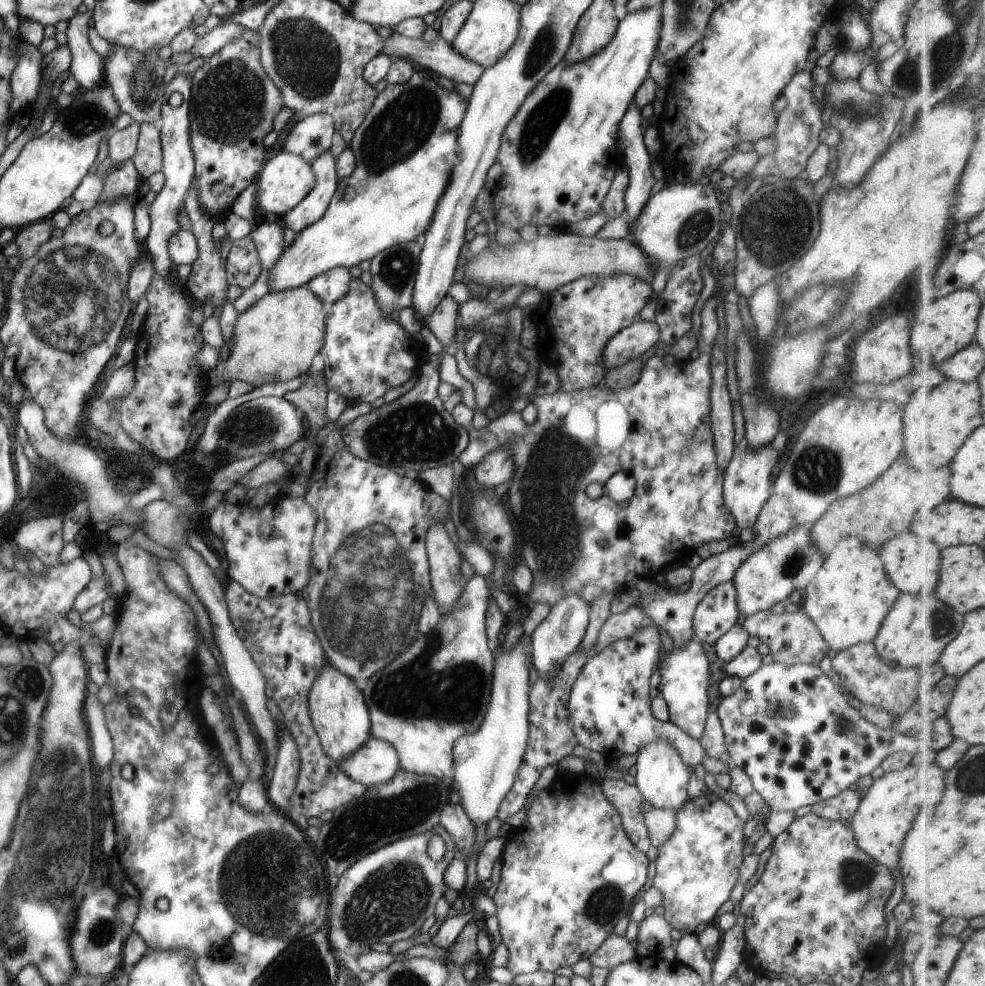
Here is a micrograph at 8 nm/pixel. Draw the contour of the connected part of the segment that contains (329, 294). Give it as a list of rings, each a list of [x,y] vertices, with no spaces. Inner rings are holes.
[[[334,267],[310,280],[306,286],[329,307],[346,296],[351,278],[348,267]]]

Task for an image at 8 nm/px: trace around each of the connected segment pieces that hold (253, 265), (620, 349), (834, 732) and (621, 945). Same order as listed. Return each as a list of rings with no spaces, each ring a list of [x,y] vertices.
[[[250,235],[232,240],[225,267],[229,286],[236,285],[245,290],[256,282],[262,268],[256,245]]]
[[[636,320],[619,330],[605,344],[603,365],[606,371],[640,357],[650,347],[660,344],[660,327],[655,322]]]
[[[807,664],[762,665],[742,681],[736,692],[722,697],[717,711],[729,752],[729,768],[738,767],[750,777],[754,790],[771,811],[795,813],[802,806],[832,798],[859,778],[870,775],[893,752],[907,752],[919,759],[947,749],[956,740],[947,716],[938,719],[932,737],[911,737],[897,733],[892,727],[877,727],[860,714],[856,703],[819,666]]]
[[[612,933],[588,959],[592,966],[600,966],[610,970],[620,963],[632,960],[635,956],[637,956],[635,944],[625,936],[621,937]]]

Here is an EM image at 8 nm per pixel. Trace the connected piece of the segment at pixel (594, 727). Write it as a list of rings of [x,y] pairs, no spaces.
[[[657,626],[637,629],[633,637],[618,639],[606,648],[603,648],[596,656],[590,657],[588,662],[581,668],[580,674],[574,681],[570,691],[570,698],[567,704],[569,719],[573,722],[573,731],[578,744],[582,744],[588,750],[601,752],[609,759],[615,756],[632,756],[648,743],[658,739],[666,739],[673,744],[681,754],[682,760],[692,768],[702,763],[706,758],[704,747],[701,743],[686,734],[679,726],[655,719],[650,709],[652,696],[650,695],[650,676],[653,674],[658,662],[660,647],[660,628]]]

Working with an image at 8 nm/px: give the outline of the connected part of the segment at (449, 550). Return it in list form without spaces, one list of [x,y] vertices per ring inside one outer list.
[[[435,520],[428,529],[426,546],[431,570],[432,596],[444,616],[457,605],[469,578],[463,576],[460,571],[463,556],[444,529],[442,520]]]

